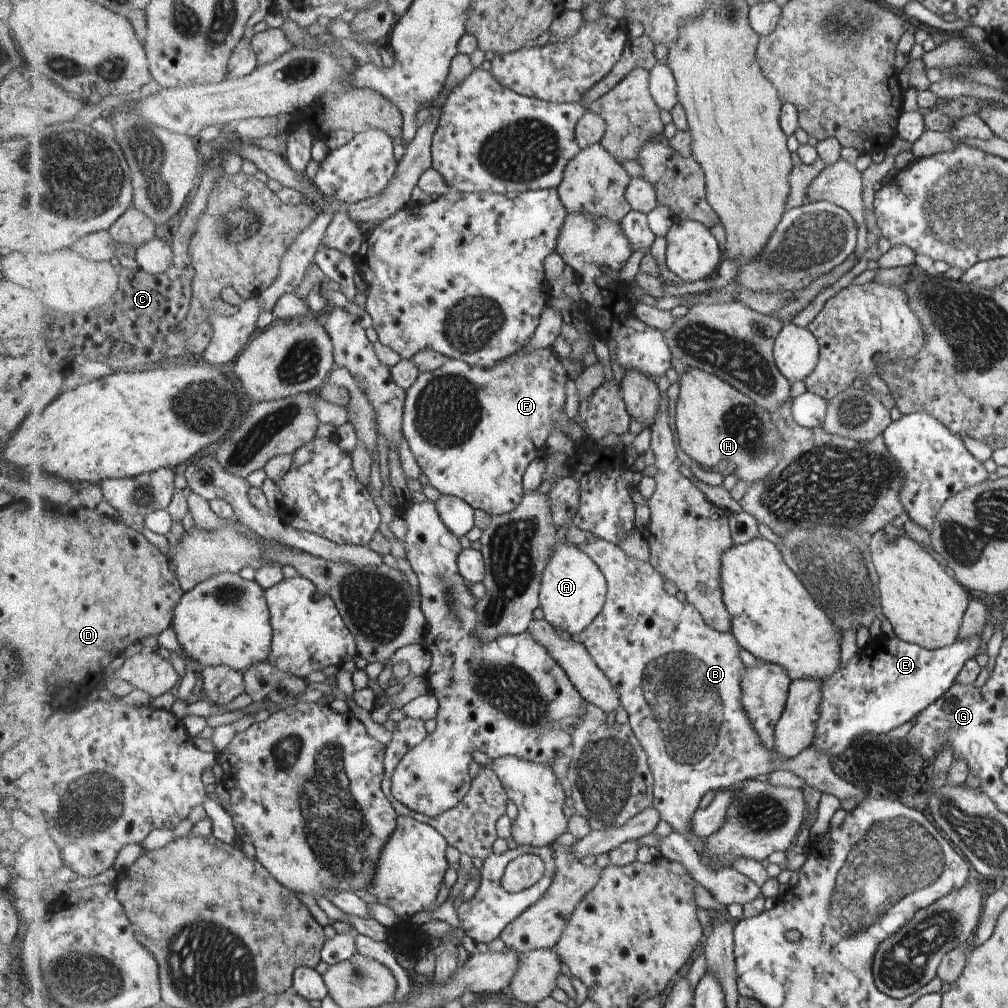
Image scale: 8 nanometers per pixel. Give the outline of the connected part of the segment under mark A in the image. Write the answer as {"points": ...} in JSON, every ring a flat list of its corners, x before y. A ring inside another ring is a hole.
{"points":[[565,538,557,540,557,546,549,556,547,568,544,570,540,588,540,608,544,618,556,629,561,628,577,639,601,614,607,600,609,586,597,562,587,552,583,552,579,545,563,539]]}

